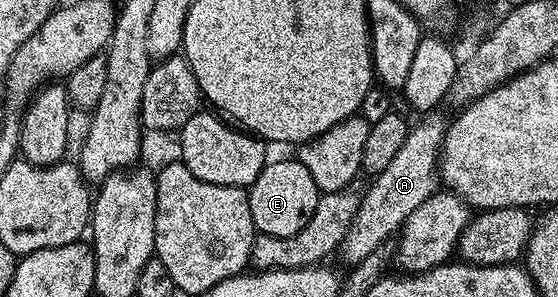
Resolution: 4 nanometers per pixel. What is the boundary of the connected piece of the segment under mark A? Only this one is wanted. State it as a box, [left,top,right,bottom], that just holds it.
[339,113,447,265]

